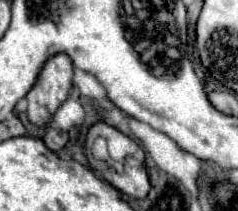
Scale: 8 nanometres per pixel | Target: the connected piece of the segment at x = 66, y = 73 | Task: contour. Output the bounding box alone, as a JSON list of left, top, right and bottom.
[27,55,73,125]

